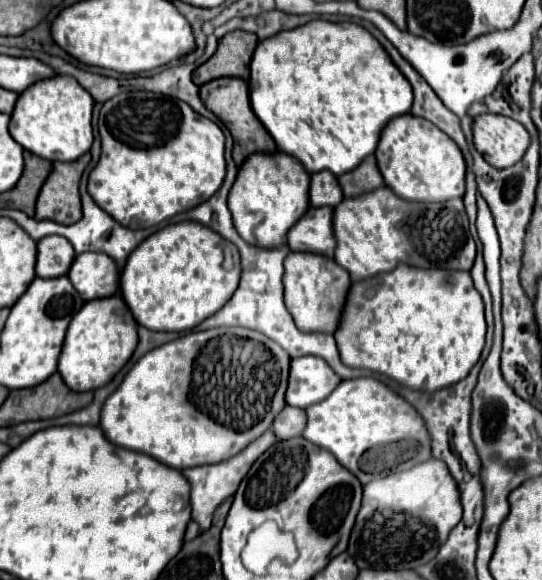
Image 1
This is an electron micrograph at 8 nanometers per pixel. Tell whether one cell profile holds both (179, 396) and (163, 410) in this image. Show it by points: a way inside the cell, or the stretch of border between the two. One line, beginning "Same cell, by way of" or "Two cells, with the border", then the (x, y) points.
Same cell, by way of (172, 406)

